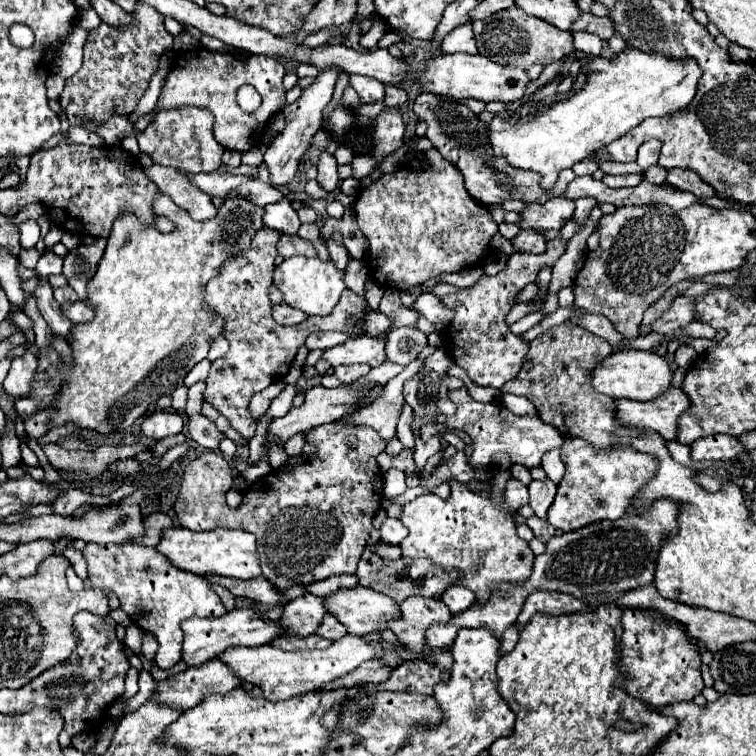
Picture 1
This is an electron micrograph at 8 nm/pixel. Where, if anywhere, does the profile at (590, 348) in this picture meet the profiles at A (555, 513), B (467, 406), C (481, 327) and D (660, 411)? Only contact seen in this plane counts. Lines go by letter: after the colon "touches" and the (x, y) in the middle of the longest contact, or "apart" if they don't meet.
A: touches (591, 441)
B: touches (550, 424)
C: touches (520, 368)
D: touches (614, 414)

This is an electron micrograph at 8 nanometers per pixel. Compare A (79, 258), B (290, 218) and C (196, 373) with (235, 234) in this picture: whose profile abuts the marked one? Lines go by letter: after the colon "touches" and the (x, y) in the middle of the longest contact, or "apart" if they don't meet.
A: touches (95, 269)
B: touches (262, 217)
C: touches (192, 367)

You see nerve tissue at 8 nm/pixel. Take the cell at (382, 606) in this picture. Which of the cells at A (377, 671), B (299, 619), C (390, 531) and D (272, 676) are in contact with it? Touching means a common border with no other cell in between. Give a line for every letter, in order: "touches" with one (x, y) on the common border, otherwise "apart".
A: apart
B: touches (324, 606)
C: apart
D: touches (354, 633)

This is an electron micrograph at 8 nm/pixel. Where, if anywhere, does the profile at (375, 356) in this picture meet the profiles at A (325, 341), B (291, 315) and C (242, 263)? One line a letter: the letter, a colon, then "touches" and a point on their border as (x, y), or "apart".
A: touches (336, 345)
B: apart
C: touches (358, 336)

